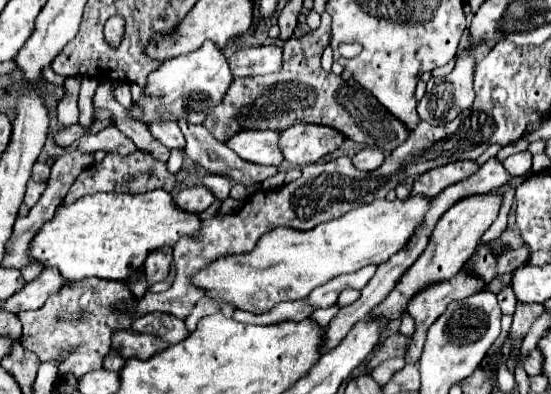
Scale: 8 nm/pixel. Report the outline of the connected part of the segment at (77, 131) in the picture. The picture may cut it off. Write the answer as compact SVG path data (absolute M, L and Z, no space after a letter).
M72 124L72 126L66 126L66 128L60 128L52 140L54 140L54 146L62 146L62 148L68 148L76 138L82 138L86 132L84 126L80 124Z

